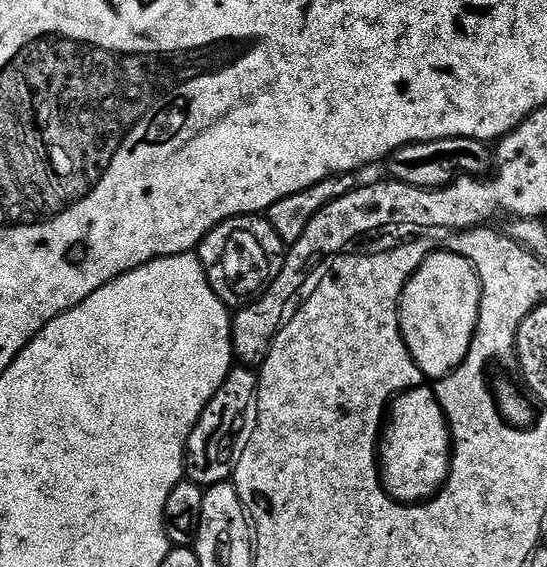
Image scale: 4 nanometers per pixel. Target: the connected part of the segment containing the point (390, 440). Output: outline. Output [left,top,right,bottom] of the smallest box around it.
[383,380,449,499]

